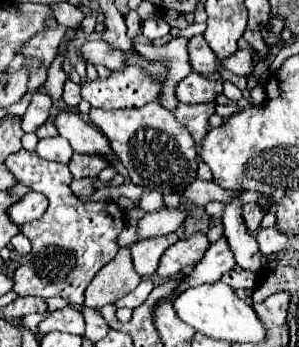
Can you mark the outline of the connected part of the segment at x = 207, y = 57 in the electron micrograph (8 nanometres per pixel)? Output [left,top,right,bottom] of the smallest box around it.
[188,36,218,76]

